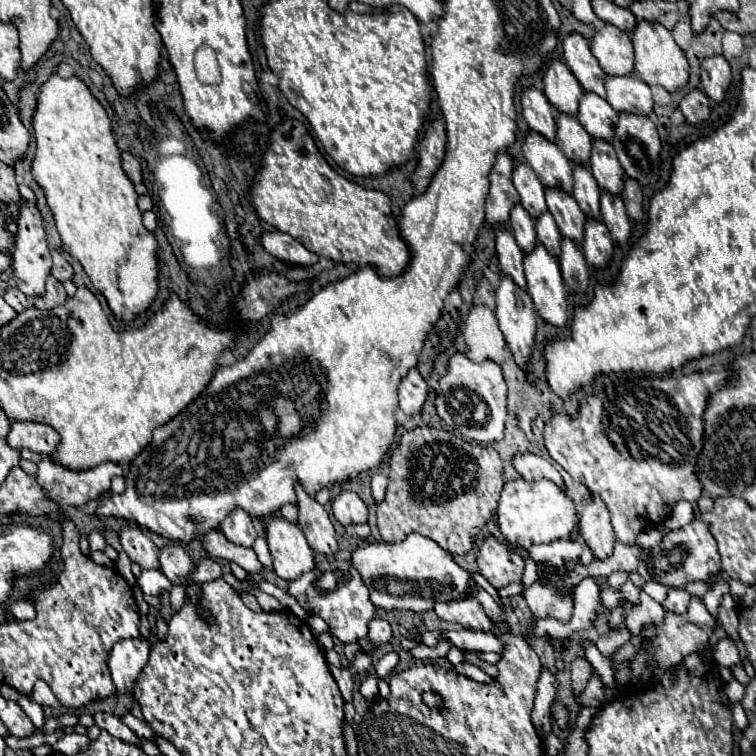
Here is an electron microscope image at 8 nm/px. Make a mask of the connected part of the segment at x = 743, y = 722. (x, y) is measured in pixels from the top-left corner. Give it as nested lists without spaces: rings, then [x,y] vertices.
[[[741,703],[735,704],[735,706],[732,708],[732,717],[734,722],[734,727],[737,730],[744,730],[748,724],[748,718],[745,714],[745,711],[743,710],[743,707]]]

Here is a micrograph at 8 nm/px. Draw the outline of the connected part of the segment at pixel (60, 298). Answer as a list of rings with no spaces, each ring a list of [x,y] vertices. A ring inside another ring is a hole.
[[[53,276],[47,278],[47,290],[43,298],[35,298],[35,308],[39,310],[53,310],[57,306],[63,306],[67,300],[67,292],[63,288],[63,284],[59,280],[55,280]]]

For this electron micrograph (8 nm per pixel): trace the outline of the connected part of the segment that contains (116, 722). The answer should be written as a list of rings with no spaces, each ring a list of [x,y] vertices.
[[[97,712],[93,718],[95,718],[95,726],[99,726],[101,730],[107,730],[115,738],[125,738],[125,742],[137,742],[139,744],[137,734],[133,730],[129,730],[117,716],[105,714],[105,712]]]

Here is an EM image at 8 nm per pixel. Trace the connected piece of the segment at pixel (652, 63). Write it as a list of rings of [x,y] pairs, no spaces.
[[[639,20],[635,30],[631,32],[633,48],[635,48],[635,76],[641,78],[647,84],[659,84],[669,92],[675,92],[683,88],[689,80],[689,64],[683,54],[683,50],[675,44],[673,34],[661,26],[659,22],[649,22],[649,20]]]

